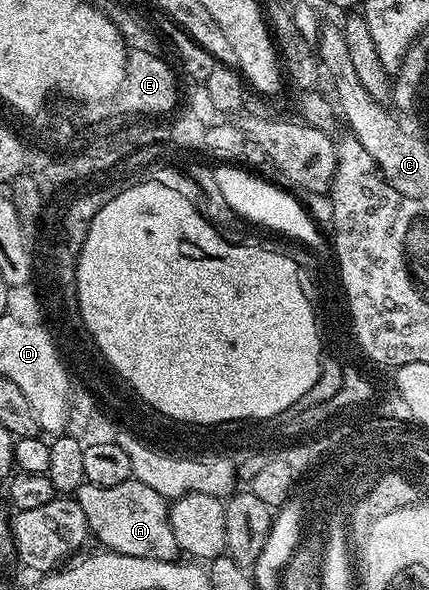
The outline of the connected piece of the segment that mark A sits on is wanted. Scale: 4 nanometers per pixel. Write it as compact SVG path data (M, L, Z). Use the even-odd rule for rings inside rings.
M131 478L120 482L120 486L83 483L76 491L76 499L84 518L88 518L90 534L100 538L108 552L157 560L172 560L179 555L176 534L172 534L170 525L170 504L144 482Z

